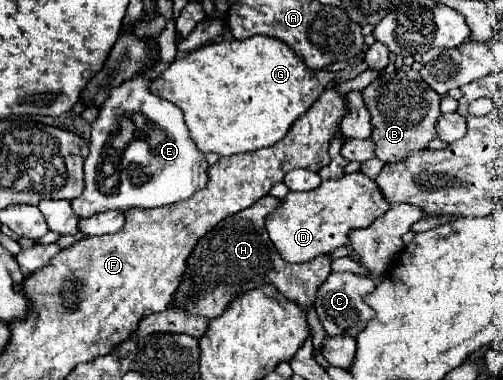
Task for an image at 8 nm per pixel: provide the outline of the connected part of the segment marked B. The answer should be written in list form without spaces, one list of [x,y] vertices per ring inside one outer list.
[[[400,67],[384,69],[364,91],[364,103],[372,115],[372,141],[375,145],[375,157],[384,163],[394,163],[406,159],[414,149],[426,149],[428,141],[436,139],[436,119],[440,113],[440,95],[432,91],[420,73]]]

